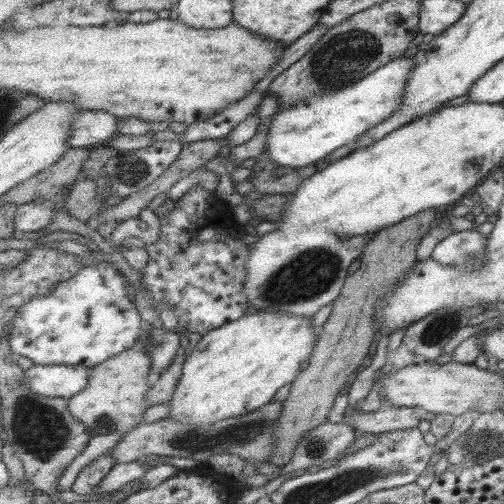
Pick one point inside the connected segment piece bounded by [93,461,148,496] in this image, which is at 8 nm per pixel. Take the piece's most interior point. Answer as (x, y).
(121, 474)

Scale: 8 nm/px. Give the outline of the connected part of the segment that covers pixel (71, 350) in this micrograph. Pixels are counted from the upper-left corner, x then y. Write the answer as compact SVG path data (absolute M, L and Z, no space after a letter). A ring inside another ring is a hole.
M99 262L81 268L76 276L55 285L49 295L35 297L17 311L10 330L12 351L18 356L26 356L35 365L83 364L92 367L127 348L132 349L142 326L143 321L135 304L127 297L124 280L118 270L107 262Z

